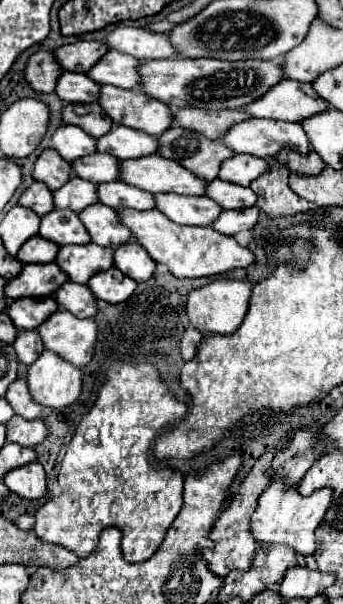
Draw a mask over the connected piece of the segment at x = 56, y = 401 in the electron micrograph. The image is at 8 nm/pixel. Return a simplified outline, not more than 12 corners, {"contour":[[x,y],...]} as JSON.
{"contour":[[44,350],[28,366],[34,402],[64,408],[82,390],[82,370]]}

